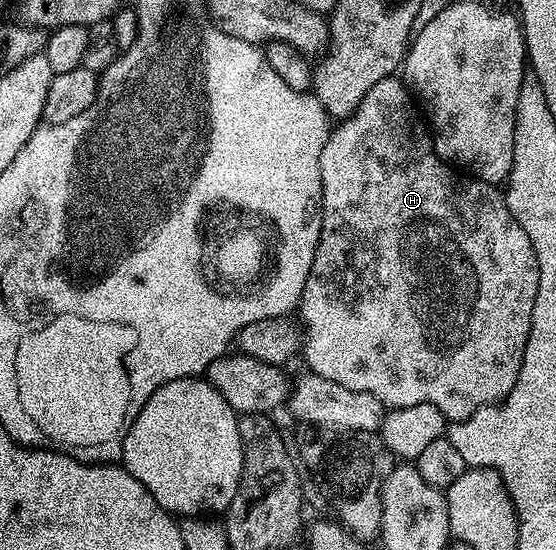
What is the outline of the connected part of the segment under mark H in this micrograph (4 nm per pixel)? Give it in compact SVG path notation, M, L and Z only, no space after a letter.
M394 75L394 76L391 76L391 77L384 77L384 78L383 78L383 79L379 79L379 83L375 83L375 87L371 87L371 91L367 91L367 95L363 95L363 103L359 103L359 107L358 107L358 108L357 108L357 109L356 109L356 110L355 110L355 111L354 111L354 113L352 113L352 115L351 115L351 116L350 116L350 117L346 117L346 118L344 118L344 120L342 120L342 121L341 121L341 122L340 122L340 124L338 124L338 125L341 125L341 126L339 126L339 127L338 127L338 129L337 129L337 126L336 126L336 128L334 128L334 129L333 129L333 130L332 130L332 132L330 132L330 134L329 134L329 138L328 138L328 139L327 139L327 143L326 143L326 144L325 144L325 146L324 146L324 147L323 147L323 155L319 155L319 175L320 175L320 176L321 176L321 234L320 234L320 235L319 235L319 243L318 243L318 244L317 244L317 250L316 250L316 251L315 251L315 259L314 259L314 260L313 260L313 262L312 262L312 263L311 263L311 275L307 275L307 283L306 283L306 284L305 284L305 286L304 286L304 287L303 287L303 295L302 295L302 296L301 296L301 303L300 303L300 306L299 306L299 314L300 314L300 313L301 313L301 317L300 317L300 316L299 316L299 325L300 325L300 328L301 328L301 329L302 329L302 330L303 330L303 358L304 358L304 357L305 357L305 361L306 361L306 363L307 363L307 364L309 364L309 365L306 365L306 366L307 366L307 369L308 369L308 372L311 372L311 373L314 373L314 374L315 374L315 375L319 375L319 376L320 376L320 377L322 377L322 378L323 378L323 379L331 379L331 383L339 383L339 387L347 387L347 388L348 388L348 389L350 389L350 390L351 390L351 391L367 391L367 395L375 395L375 399L379 399L379 400L380 400L380 401L381 401L381 404L382 404L382 405L384 405L384 406L386 406L386 407L388 407L388 408L389 408L389 409L402 409L402 408L403 408L403 407L415 407L415 403L431 403L431 407L439 407L439 411L440 411L440 412L441 412L441 414L442 414L442 415L444 415L444 416L445 416L445 419L446 419L446 422L449 422L449 423L452 423L452 422L455 422L455 421L466 421L466 420L467 420L467 419L468 419L468 417L470 417L470 416L471 416L471 415L475 415L475 411L479 411L479 410L480 410L480 409L482 409L482 407L484 407L484 406L485 406L485 405L495 405L495 404L498 404L498 403L500 403L500 402L502 402L502 401L504 401L504 399L505 399L505 396L506 396L506 395L507 395L507 394L508 394L508 393L509 393L509 392L510 392L510 391L511 391L511 387L515 387L515 379L519 379L519 367L520 367L520 366L521 366L521 364L522 364L522 363L523 363L523 351L524 351L524 350L525 350L525 344L526 344L526 343L527 343L527 339L528 339L528 338L529 338L529 332L530 332L530 331L531 331L531 311L535 311L535 295L536 295L536 294L537 294L537 292L538 292L538 291L539 291L539 267L538 267L538 263L537 263L537 260L536 260L536 259L535 259L535 249L534 249L534 248L533 248L533 247L531 247L531 239L527 239L527 231L523 231L523 227L519 227L519 223L518 223L518 222L517 222L517 220L516 220L516 219L515 219L515 215L511 215L511 211L510 211L510 210L509 210L509 208L508 208L508 207L507 207L507 203L506 203L506 202L505 202L505 195L504 195L504 192L502 192L502 190L501 190L501 189L500 189L500 188L498 188L498 186L495 186L495 185L488 185L488 184L487 184L487 183L486 183L486 181L478 181L478 180L477 180L477 178L476 178L476 177L474 177L474 176L472 176L472 175L462 175L462 174L461 174L461 173L460 173L460 172L458 172L458 170L457 170L457 169L456 169L456 168L454 168L454 166L452 166L452 165L450 165L450 164L449 164L449 162L447 162L447 161L442 161L442 159L441 159L441 157L440 157L440 155L439 155L439 154L438 154L438 153L437 153L437 152L436 152L436 151L435 151L435 150L434 150L434 149L433 149L433 142L432 142L432 140L431 140L431 137L430 137L430 134L429 134L429 133L428 133L428 132L427 132L427 129L426 129L426 126L425 126L425 125L424 125L424 124L421 124L421 125L422 125L422 126L421 126L421 125L413 125L413 105L414 105L414 109L415 109L415 101L414 101L414 98L413 98L413 97L412 97L412 96L411 96L411 93L410 93L410 90L409 90L409 89L408 89L408 88L407 88L407 86L406 86L406 84L405 84L405 82L404 82L404 80L402 80L402 78L401 78L401 77L400 77L400 76L397 76L397 75Z

